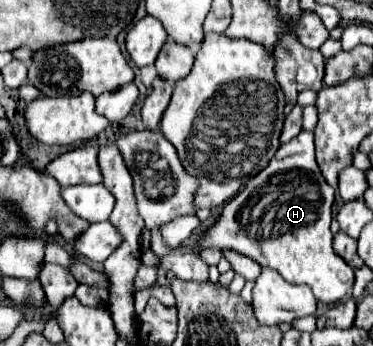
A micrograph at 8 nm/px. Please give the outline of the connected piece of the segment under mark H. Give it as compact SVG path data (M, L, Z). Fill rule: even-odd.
M295 105L285 119L283 145L273 161L233 201L225 203L221 217L203 233L199 247L217 247L247 255L261 267L277 271L289 283L309 285L317 301L337 303L351 293L355 277L353 269L331 247L333 233L329 225L335 189L321 177L315 161L313 133L301 131L301 119L303 109Z

